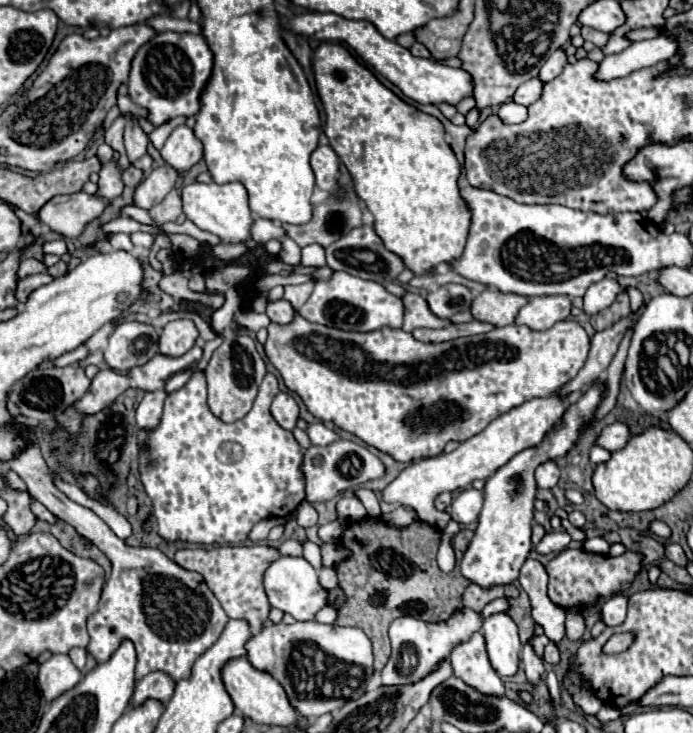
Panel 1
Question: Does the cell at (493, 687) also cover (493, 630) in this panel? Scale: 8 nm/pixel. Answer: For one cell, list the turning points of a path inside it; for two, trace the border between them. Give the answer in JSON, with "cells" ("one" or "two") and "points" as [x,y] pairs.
{"cells":"two","points":[[482,632],[485,638],[490,664],[492,664],[494,670],[496,670],[496,672],[498,673],[498,676],[501,677]]}

